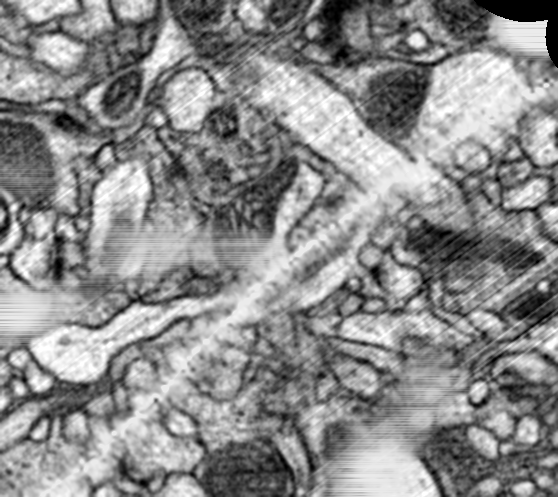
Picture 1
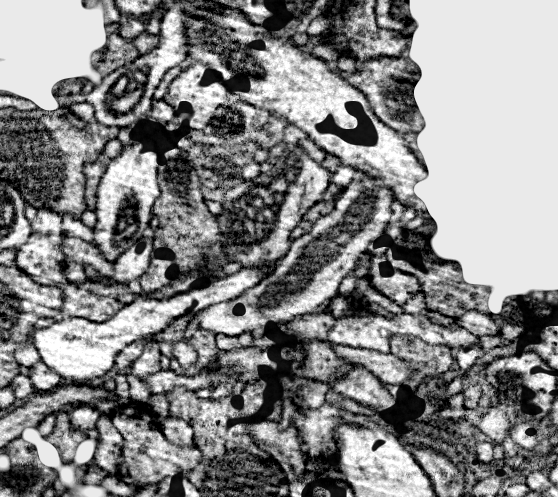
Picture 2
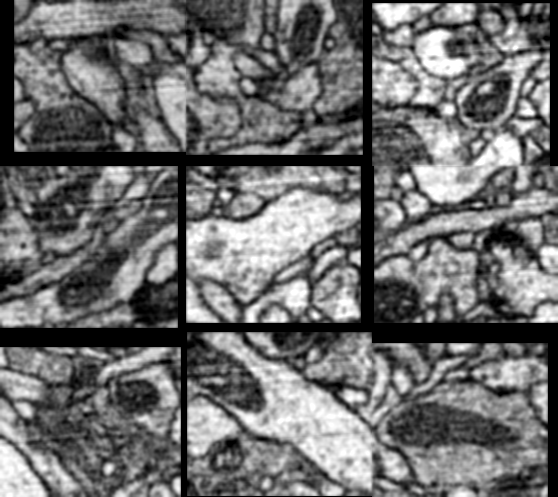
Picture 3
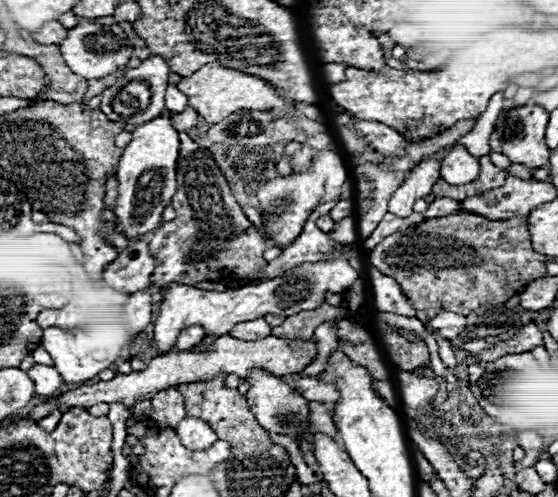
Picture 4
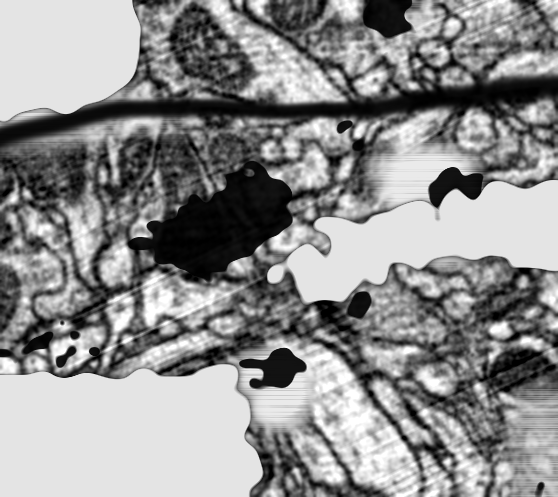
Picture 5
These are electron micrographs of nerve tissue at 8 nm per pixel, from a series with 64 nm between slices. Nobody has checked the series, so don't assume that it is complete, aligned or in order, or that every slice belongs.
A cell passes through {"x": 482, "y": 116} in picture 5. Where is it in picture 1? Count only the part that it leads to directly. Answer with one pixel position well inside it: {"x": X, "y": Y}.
{"x": 474, "y": 158}

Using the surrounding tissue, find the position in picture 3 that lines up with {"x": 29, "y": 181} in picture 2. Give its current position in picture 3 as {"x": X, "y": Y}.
{"x": 205, "y": 4}

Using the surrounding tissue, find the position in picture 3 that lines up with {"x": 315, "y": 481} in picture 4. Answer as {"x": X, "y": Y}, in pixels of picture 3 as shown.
{"x": 126, "y": 139}

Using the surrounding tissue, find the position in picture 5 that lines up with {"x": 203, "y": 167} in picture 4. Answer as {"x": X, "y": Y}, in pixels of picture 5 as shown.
{"x": 181, "y": 149}

